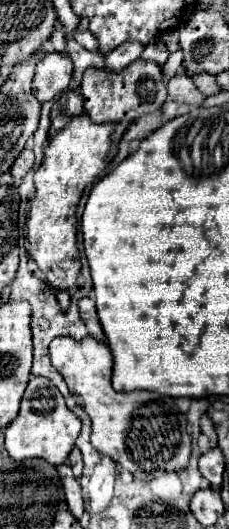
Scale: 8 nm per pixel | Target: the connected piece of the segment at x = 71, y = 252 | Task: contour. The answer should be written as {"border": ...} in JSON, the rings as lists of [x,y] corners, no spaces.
{"border":[[[85,114],[73,118],[61,132],[49,138],[43,162],[35,172],[35,198],[31,200],[31,210],[27,216],[27,238],[29,256],[45,272],[49,286],[55,290],[71,290],[77,282],[81,262],[77,250],[77,204],[83,190],[95,182],[95,178],[113,160],[111,150],[113,124],[97,126],[89,122]]]}

